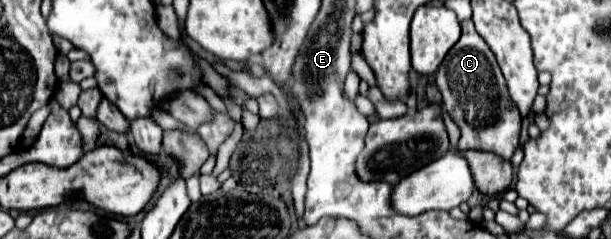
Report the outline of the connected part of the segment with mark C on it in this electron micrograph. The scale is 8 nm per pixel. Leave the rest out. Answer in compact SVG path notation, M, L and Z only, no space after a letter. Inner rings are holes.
M472 20L462 22L462 36L446 54L436 72L436 86L442 92L442 106L448 110L456 126L460 128L460 140L456 150L486 150L510 160L520 138L522 116L508 94L502 70L484 40L476 34Z

